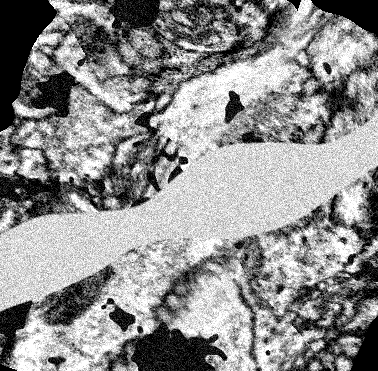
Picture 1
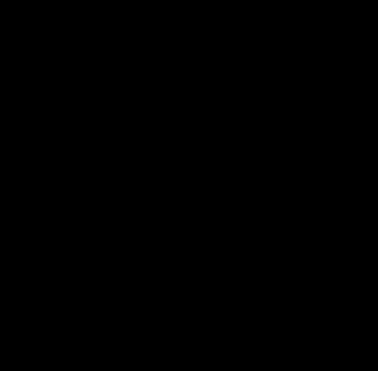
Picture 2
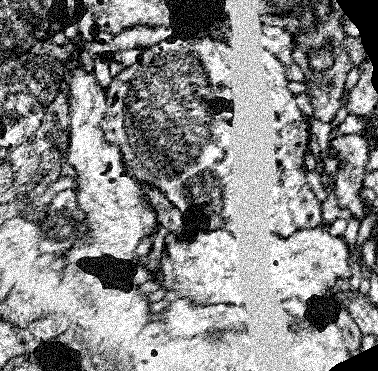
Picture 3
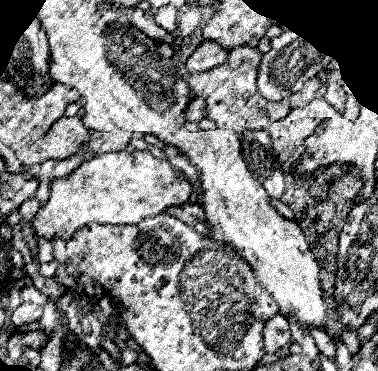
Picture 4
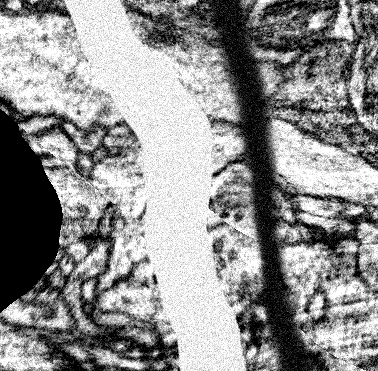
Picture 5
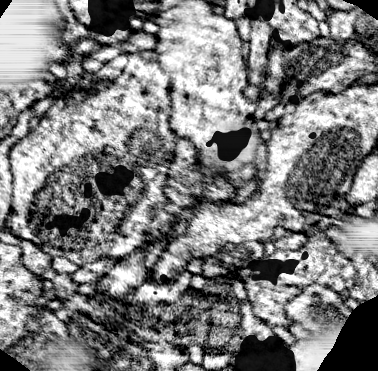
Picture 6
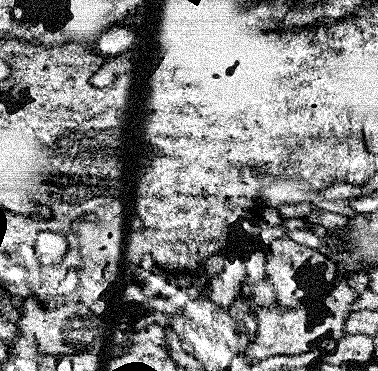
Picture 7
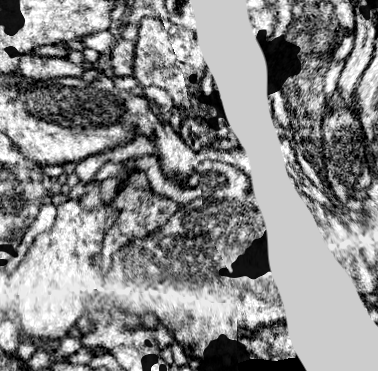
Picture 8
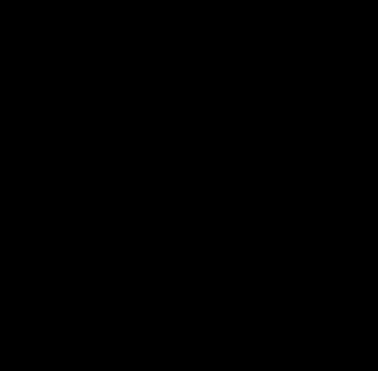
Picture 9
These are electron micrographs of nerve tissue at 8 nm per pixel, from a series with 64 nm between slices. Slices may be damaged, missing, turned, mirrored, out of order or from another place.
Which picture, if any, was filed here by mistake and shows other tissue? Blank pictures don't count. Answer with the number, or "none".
7

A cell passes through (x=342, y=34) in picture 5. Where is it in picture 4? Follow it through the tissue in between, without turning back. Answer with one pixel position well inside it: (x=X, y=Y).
(x=353, y=135)

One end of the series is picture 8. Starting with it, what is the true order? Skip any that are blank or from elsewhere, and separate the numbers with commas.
8, 6, 3, 4, 1, 5

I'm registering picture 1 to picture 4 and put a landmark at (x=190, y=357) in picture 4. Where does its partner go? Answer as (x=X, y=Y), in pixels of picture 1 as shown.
(x=337, y=232)

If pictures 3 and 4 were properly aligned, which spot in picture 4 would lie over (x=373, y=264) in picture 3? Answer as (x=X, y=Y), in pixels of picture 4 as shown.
(x=5, y=235)

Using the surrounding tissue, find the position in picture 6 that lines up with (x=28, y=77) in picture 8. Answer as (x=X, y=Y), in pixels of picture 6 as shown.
(x=361, y=154)

